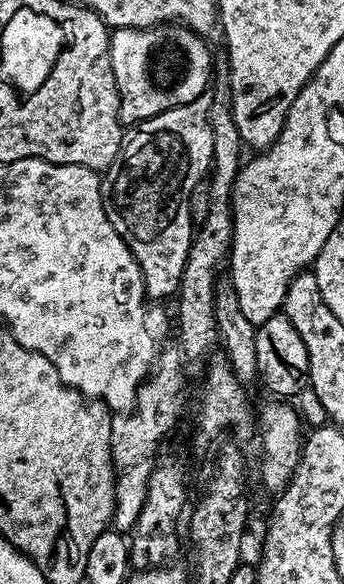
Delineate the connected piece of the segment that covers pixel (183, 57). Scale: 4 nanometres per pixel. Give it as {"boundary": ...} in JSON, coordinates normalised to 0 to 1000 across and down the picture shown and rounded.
{"boundary":[[[535,41],[424,45],[398,51],[355,45],[326,53],[317,68],[323,116],[352,164],[355,211],[395,212],[480,188],[555,178],[599,159],[613,140],[619,92],[587,60]]]}

